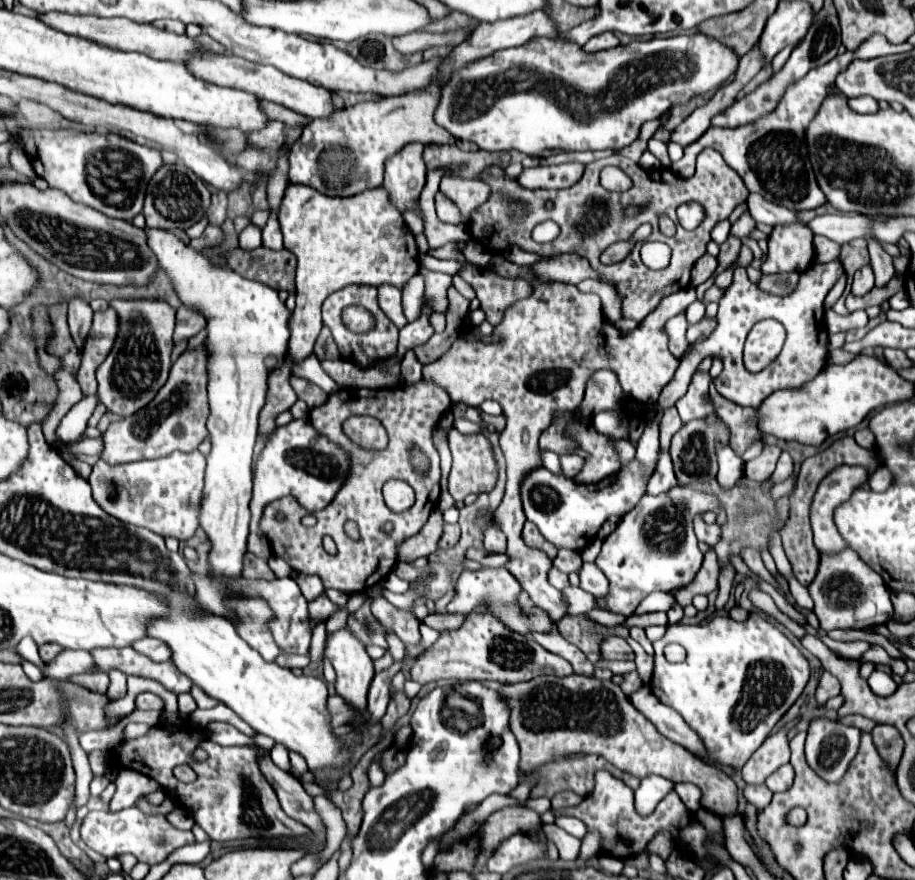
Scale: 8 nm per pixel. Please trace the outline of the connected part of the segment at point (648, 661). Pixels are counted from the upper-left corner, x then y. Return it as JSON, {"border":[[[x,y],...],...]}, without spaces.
{"border":[[[630,636],[626,638],[626,642],[632,647],[635,653],[635,663],[637,667],[637,672],[639,673],[640,679],[642,680],[643,684],[648,684],[651,681],[653,668],[654,668],[654,661],[653,657],[646,654],[644,649],[632,639]]]}

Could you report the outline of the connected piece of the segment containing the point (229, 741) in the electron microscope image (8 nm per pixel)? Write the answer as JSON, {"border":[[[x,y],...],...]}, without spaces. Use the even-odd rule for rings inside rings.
{"border":[[[212,722],[210,726],[212,732],[212,740],[222,744],[222,746],[236,746],[236,744],[254,744],[250,736],[244,736],[242,732],[238,732],[234,726],[230,724],[222,724],[222,722]]]}

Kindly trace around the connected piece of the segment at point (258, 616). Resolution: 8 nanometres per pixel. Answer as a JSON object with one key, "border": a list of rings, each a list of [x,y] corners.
{"border":[[[234,600],[234,610],[240,616],[240,624],[236,626],[238,634],[256,650],[266,662],[272,662],[280,650],[274,644],[266,620],[270,620],[272,612],[264,600]]]}

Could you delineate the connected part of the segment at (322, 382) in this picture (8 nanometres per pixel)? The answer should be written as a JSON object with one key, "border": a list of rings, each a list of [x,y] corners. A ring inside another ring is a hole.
{"border":[[[308,356],[302,364],[296,364],[294,372],[296,372],[296,376],[306,378],[306,380],[314,382],[316,386],[320,386],[326,394],[334,394],[334,392],[340,390],[340,386],[328,374],[324,374],[324,370],[322,370],[316,356]]]}

